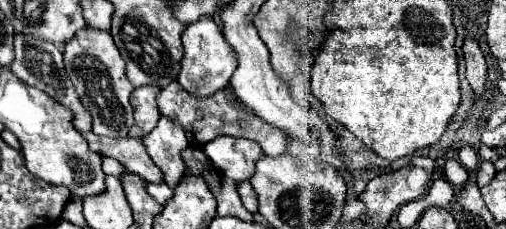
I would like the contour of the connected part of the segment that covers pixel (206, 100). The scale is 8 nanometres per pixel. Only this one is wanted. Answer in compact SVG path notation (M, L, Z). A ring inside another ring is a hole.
M173 81L159 91L157 103L159 103L161 115L169 115L171 119L181 121L191 145L205 145L207 141L215 139L217 135L233 135L233 137L245 137L245 139L259 143L261 149L271 157L287 151L289 137L281 129L267 125L263 119L257 119L257 115L243 111L233 101L233 87L231 85L223 87L221 91L213 93L209 97L199 97L199 95L189 95L177 81Z

